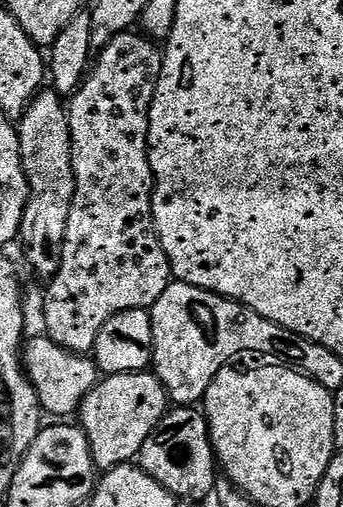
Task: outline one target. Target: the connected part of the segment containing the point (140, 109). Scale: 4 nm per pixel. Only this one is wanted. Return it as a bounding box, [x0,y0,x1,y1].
[43,31,171,354]

